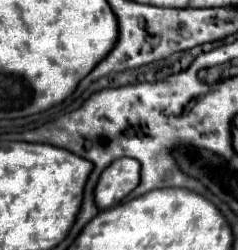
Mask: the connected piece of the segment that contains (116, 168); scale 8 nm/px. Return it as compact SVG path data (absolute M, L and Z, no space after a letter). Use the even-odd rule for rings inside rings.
M133 159L113 161L101 173L95 187L95 205L99 207L99 211L105 211L121 203L139 185L139 179L141 179L139 171L141 171L141 165L137 165L137 161Z

